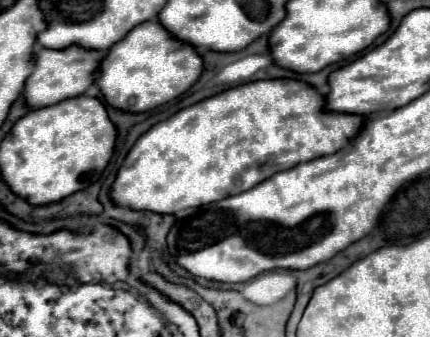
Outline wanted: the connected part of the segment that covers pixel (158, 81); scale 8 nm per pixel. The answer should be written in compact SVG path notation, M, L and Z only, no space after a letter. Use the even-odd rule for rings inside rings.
M145 21L125 39L117 41L103 57L99 63L99 75L95 79L95 85L103 93L107 105L119 111L127 113L143 113L151 111L181 93L185 93L201 75L203 71L203 61L197 55L197 51L173 39L159 21Z

